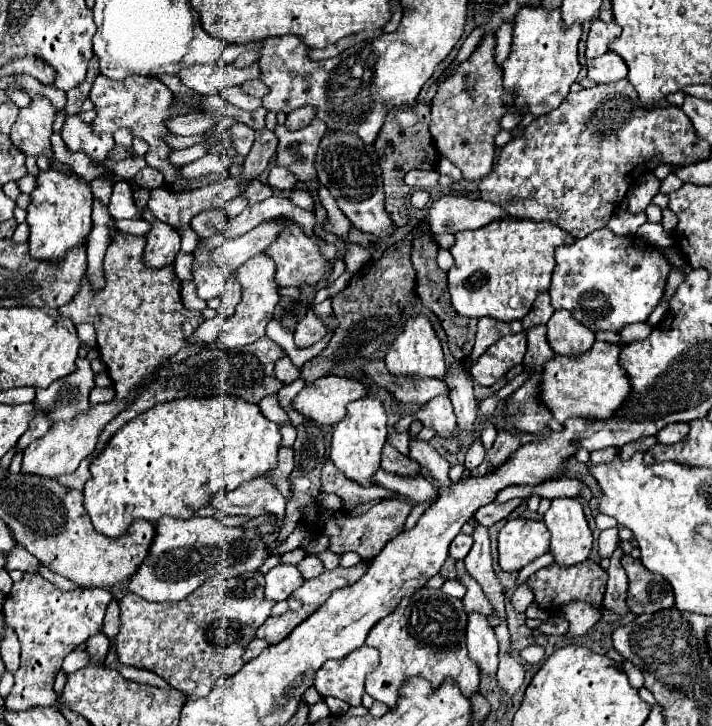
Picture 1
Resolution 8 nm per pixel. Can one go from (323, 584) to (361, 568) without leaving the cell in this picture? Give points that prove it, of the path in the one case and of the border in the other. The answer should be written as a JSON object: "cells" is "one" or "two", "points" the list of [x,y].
{"cells":"one","points":[[342,573]]}

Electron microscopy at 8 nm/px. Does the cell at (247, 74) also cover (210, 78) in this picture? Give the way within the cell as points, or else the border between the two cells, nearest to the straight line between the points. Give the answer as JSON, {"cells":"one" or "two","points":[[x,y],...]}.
{"cells":"one","points":[[228,77]]}

